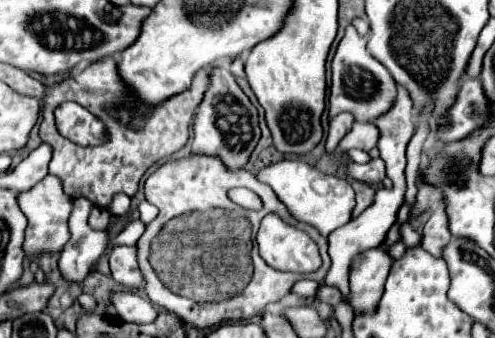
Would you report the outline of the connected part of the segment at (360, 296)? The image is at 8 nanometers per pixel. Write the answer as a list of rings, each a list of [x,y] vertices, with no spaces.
[[[395,223],[391,231],[387,233],[385,241],[361,253],[351,267],[351,293],[349,303],[355,307],[355,313],[369,313],[375,311],[375,305],[379,303],[383,295],[385,279],[391,271],[393,257],[389,255],[389,247],[401,241],[401,225]]]

